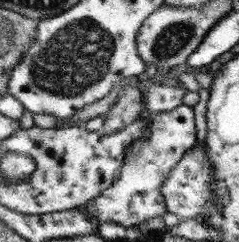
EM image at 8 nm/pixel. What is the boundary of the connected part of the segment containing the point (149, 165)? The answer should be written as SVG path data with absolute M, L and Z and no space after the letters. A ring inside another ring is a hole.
M179 106L167 112L152 115L151 134L143 142L137 142L129 152L128 161L119 180L101 198L86 206L92 216L100 222L119 222L123 226L136 226L163 215L167 208L164 204L163 184L169 173L183 160L189 150L196 145L195 113L193 107Z

